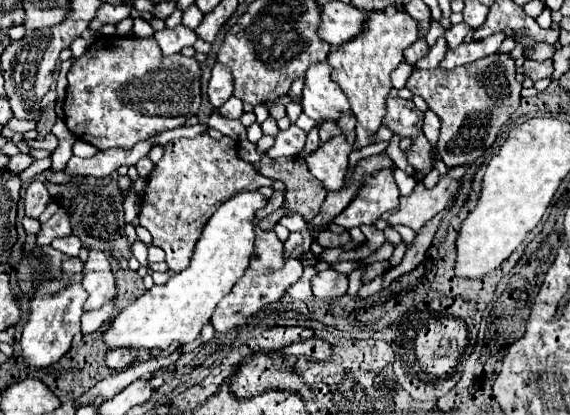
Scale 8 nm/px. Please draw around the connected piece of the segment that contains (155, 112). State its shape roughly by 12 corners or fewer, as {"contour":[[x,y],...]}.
{"contour":[[101,37],[67,73],[65,123],[101,151],[183,127],[201,69]]}

